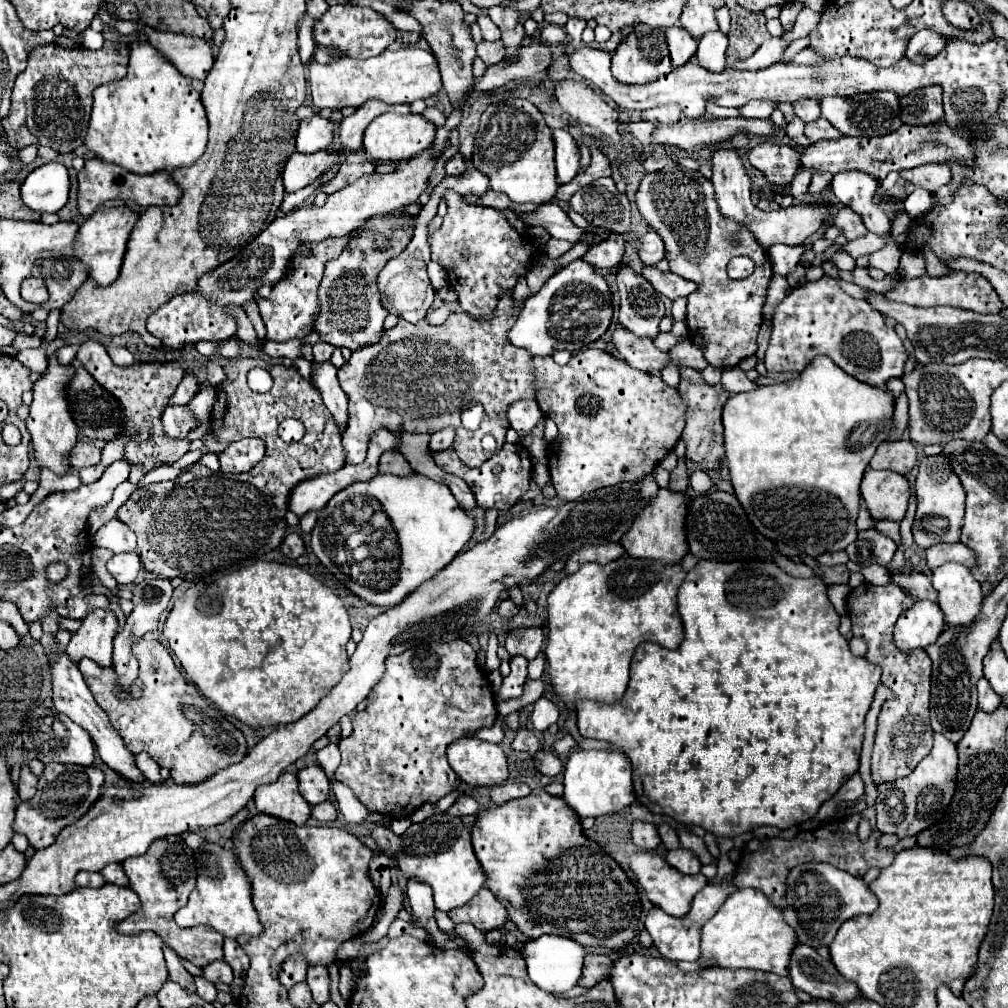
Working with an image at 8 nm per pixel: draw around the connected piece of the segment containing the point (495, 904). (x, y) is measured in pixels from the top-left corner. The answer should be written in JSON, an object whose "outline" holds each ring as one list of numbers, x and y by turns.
{"outline":[[481,888,479,894,473,898,473,902,469,902,463,908,451,910,449,918,459,924,459,922,471,922,473,926,477,926,483,932,491,932,501,928,509,914,507,908,489,892,489,888]]}

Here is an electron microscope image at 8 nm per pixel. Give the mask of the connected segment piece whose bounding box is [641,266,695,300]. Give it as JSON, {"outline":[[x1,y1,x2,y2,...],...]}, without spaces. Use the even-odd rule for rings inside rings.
{"outline":[[643,266,641,274,645,280,649,280,653,284,653,288,659,294,665,294,671,300,675,300,679,296,689,296,695,290,693,282,689,282,689,280,685,280,673,272,661,272,653,266]]}

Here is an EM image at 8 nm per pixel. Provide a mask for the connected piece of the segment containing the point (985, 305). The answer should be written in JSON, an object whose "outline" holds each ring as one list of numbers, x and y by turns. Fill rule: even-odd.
{"outline":[[951,272,949,276,933,278,933,276,921,276,913,280,899,280,895,288,885,292,885,298,891,302,903,302,917,308,929,308,929,306,953,306,961,310,973,310,979,314,997,314,1003,304,993,290,993,286,979,274,967,274,967,272]]}

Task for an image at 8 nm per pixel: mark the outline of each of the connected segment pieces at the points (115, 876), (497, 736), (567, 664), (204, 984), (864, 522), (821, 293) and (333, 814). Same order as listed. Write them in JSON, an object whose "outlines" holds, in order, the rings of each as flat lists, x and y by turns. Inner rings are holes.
{"outlines":[[[107,864,107,866,101,870,101,876,105,878,105,882,121,884,121,886,129,886,127,876,125,876,125,872,121,870,121,864]],[[497,722,497,724,493,724,491,728,485,728,485,730,479,730,479,732,475,732,473,734,475,738,481,738,481,740,487,740,487,742,501,742,503,740,503,726,501,726,501,722]],[[623,554,621,558,597,566,583,564,575,574,565,576,553,592,547,596,547,640,545,658,549,668,549,682,553,686,555,698,565,706,575,706,579,700,593,700,615,704,623,698,629,682,629,662,635,648,643,642,655,642,663,648,677,648,683,640,683,624,677,612,677,590,683,582,685,572,681,564,665,566,663,562,639,560]],[[203,976,195,978,195,986,197,986,197,994,205,1000,205,1002,213,1002,217,998,217,990,213,984,209,984]],[[861,500,861,508,859,508,859,516,857,516,857,528,859,530,867,530,873,528,873,518,865,506,865,500]],[[823,276,817,282,805,282,803,286,793,288,785,296,785,300,777,306,771,326,773,326,771,342,769,342,769,348,765,354,767,372,787,372,787,370,801,372,803,368,809,366,809,362,813,362,813,358,827,356,849,376,853,376,859,382,865,382,869,386,885,388,889,378,903,376,907,352,903,348,903,342,895,334,895,330,885,324,885,318,881,316,881,312,877,312,867,300,851,298,849,294,845,294,839,288,839,284,831,276]],[[325,800,321,804,311,806,311,818,319,820,319,822,333,822,337,818,337,810,335,804,331,800]]]}

